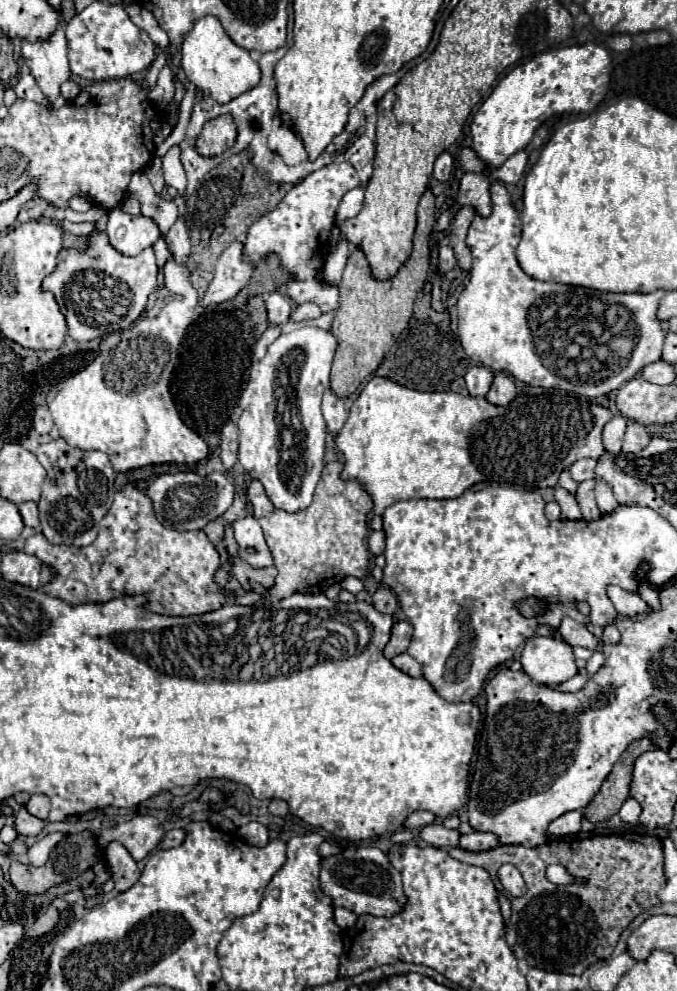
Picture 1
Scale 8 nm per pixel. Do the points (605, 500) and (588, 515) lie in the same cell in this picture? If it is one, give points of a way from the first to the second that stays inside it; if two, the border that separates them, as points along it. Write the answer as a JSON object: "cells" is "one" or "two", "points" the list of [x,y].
{"cells":"two","points":[[597,479],[594,492],[598,508],[601,510],[602,514]]}

